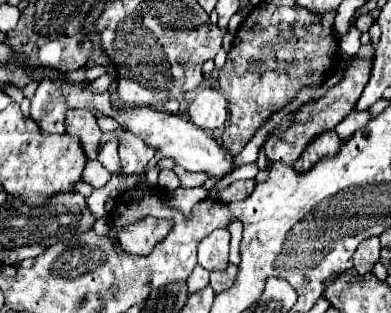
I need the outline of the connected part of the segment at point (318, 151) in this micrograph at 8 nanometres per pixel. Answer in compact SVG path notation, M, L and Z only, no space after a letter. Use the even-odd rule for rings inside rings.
M328 131L326 135L318 135L318 139L314 139L314 143L310 143L310 147L306 147L306 151L302 153L302 159L298 159L298 163L294 165L294 169L298 173L306 173L320 159L336 155L338 147L340 147L340 139L338 139L338 135L334 131Z

